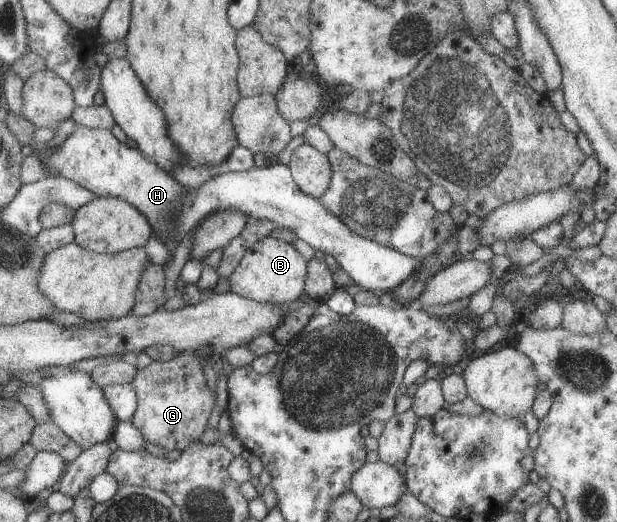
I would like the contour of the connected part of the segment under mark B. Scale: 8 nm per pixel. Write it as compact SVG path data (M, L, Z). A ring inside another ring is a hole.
M267 236L249 247L230 277L230 284L231 292L237 295L259 303L284 306L303 297L306 279L306 259L292 244Z

